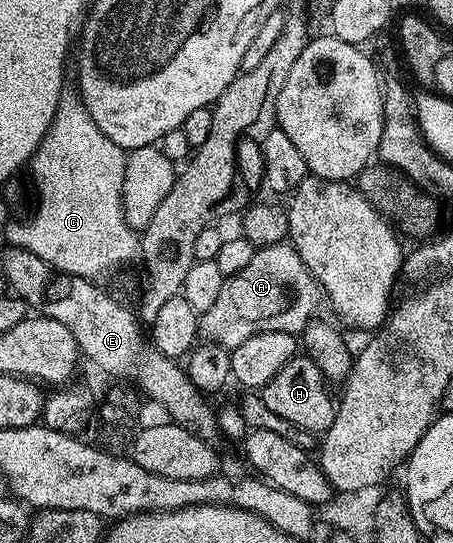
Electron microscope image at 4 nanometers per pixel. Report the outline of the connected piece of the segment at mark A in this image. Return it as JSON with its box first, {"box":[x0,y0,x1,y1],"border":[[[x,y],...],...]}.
{"box":[199,241,322,351],"border":[[[287,241],[270,244],[268,247],[257,249],[254,260],[242,268],[234,276],[224,279],[222,292],[218,300],[210,308],[210,312],[199,315],[199,337],[206,342],[213,342],[225,346],[231,351],[236,346],[241,346],[250,336],[258,332],[286,332],[297,336],[303,335],[308,323],[317,317],[316,309],[322,306],[322,291],[316,278],[306,264],[302,264],[302,256],[298,256],[295,246]]]}

